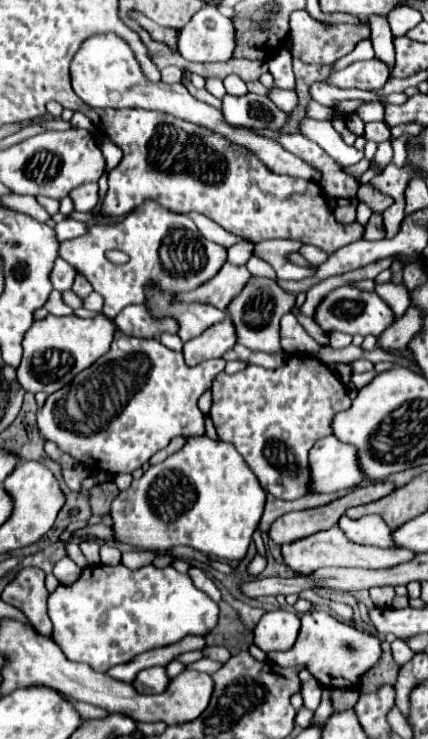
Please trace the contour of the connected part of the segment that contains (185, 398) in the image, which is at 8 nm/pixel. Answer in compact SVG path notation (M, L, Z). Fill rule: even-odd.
M116 332L114 342L112 342L112 348L110 348L110 352L106 352L106 356L102 356L102 360L98 360L98 362L92 364L90 368L82 370L68 386L60 388L58 392L54 392L54 394L50 394L50 396L46 398L46 404L38 410L38 430L40 430L40 436L42 436L44 440L54 442L62 452L70 454L74 460L78 460L80 464L84 464L88 470L100 470L100 472L106 472L108 476L114 476L114 474L120 474L120 472L128 472L128 474L130 474L132 470L142 468L142 464L148 462L148 458L150 458L152 454L156 454L158 450L166 448L168 442L170 442L174 436L204 434L204 414L202 414L200 408L198 408L198 398L202 396L202 392L204 392L206 388L210 388L214 376L224 370L224 364L226 364L224 360L206 360L206 362L202 362L202 364L190 368L190 366L184 364L184 358L182 358L180 352L168 350L168 348L162 346L158 340L142 340L142 338L132 338L132 336L126 336L126 334L122 334L122 332Z

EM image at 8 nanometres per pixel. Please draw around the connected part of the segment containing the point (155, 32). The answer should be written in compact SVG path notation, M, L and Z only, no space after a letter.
M130 12L130 16L132 16L132 20L136 20L150 36L152 36L152 40L156 40L156 42L162 42L162 44L166 44L170 50L174 50L176 52L176 48L178 48L178 36L180 36L180 30L172 30L172 28L164 28L164 26L158 26L158 24L154 24L152 20L148 20L144 14L140 14L140 12Z

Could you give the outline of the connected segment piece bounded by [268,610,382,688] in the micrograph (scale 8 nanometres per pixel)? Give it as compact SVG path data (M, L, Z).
M310 610L302 614L300 634L290 650L268 652L268 660L278 666L298 666L306 664L314 678L328 688L336 686L356 686L360 676L380 658L380 640L372 634L360 632L348 626L324 610Z

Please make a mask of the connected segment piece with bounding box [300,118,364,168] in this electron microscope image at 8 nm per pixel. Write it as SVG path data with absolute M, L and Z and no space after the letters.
M304 118L304 120L300 120L300 132L310 136L310 140L316 142L342 168L360 162L364 156L360 150L346 146L342 136L332 128L330 122L322 122L322 120L314 122L314 120Z

